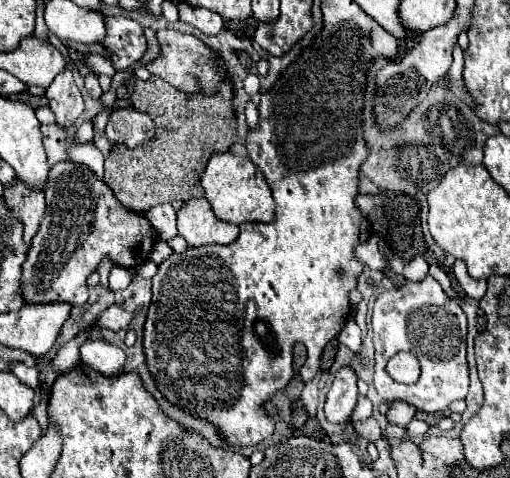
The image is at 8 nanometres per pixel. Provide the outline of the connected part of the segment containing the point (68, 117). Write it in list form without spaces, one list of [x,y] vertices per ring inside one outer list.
[[[65,68],[55,76],[45,96],[49,98],[49,108],[57,116],[57,124],[63,128],[71,126],[83,112],[83,100],[79,100],[79,88],[73,82],[73,68]]]

